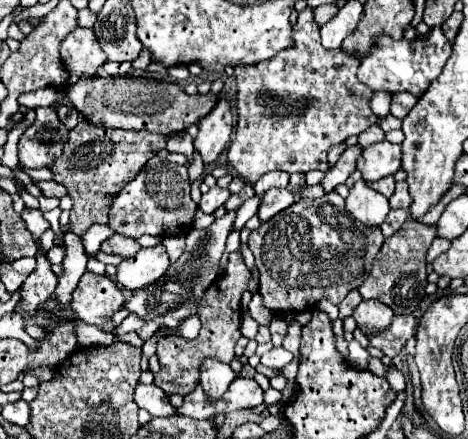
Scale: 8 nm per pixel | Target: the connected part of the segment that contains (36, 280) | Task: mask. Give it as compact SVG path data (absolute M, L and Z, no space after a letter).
M38 247L36 261L38 261L36 271L30 273L22 285L22 309L30 315L48 301L48 297L54 293L58 285L58 277L50 269L52 263L48 261L46 251L42 251L40 247Z

